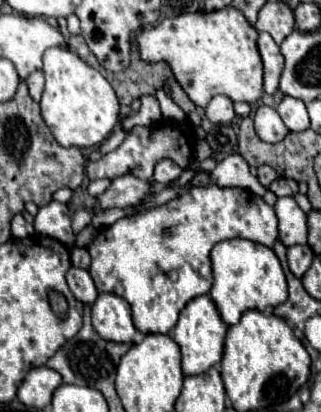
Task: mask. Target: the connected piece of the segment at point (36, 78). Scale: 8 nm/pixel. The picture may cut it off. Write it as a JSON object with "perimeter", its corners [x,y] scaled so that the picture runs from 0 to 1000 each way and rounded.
{"perimeter":[[[109,172],[84,187],[84,206],[90,206],[90,226],[97,235],[121,250],[128,245],[128,226],[134,226],[134,172]]]}

